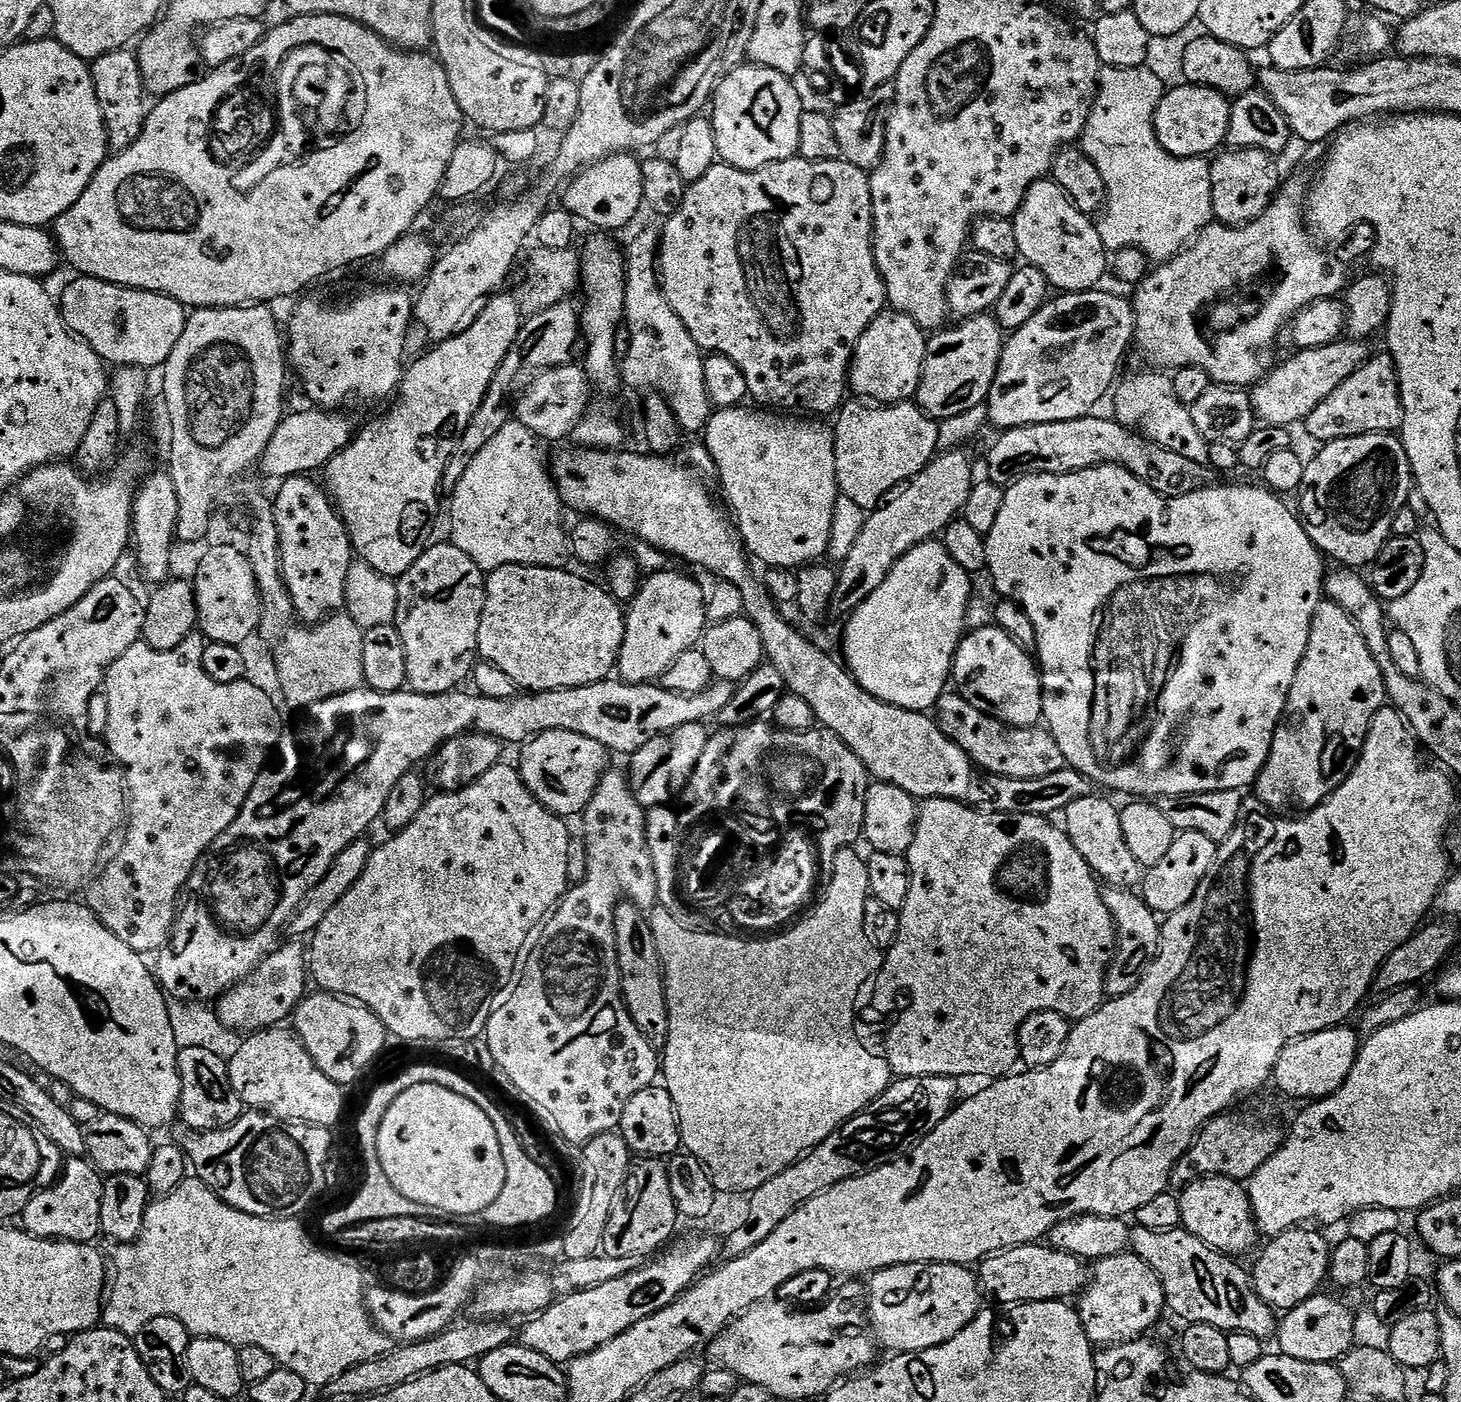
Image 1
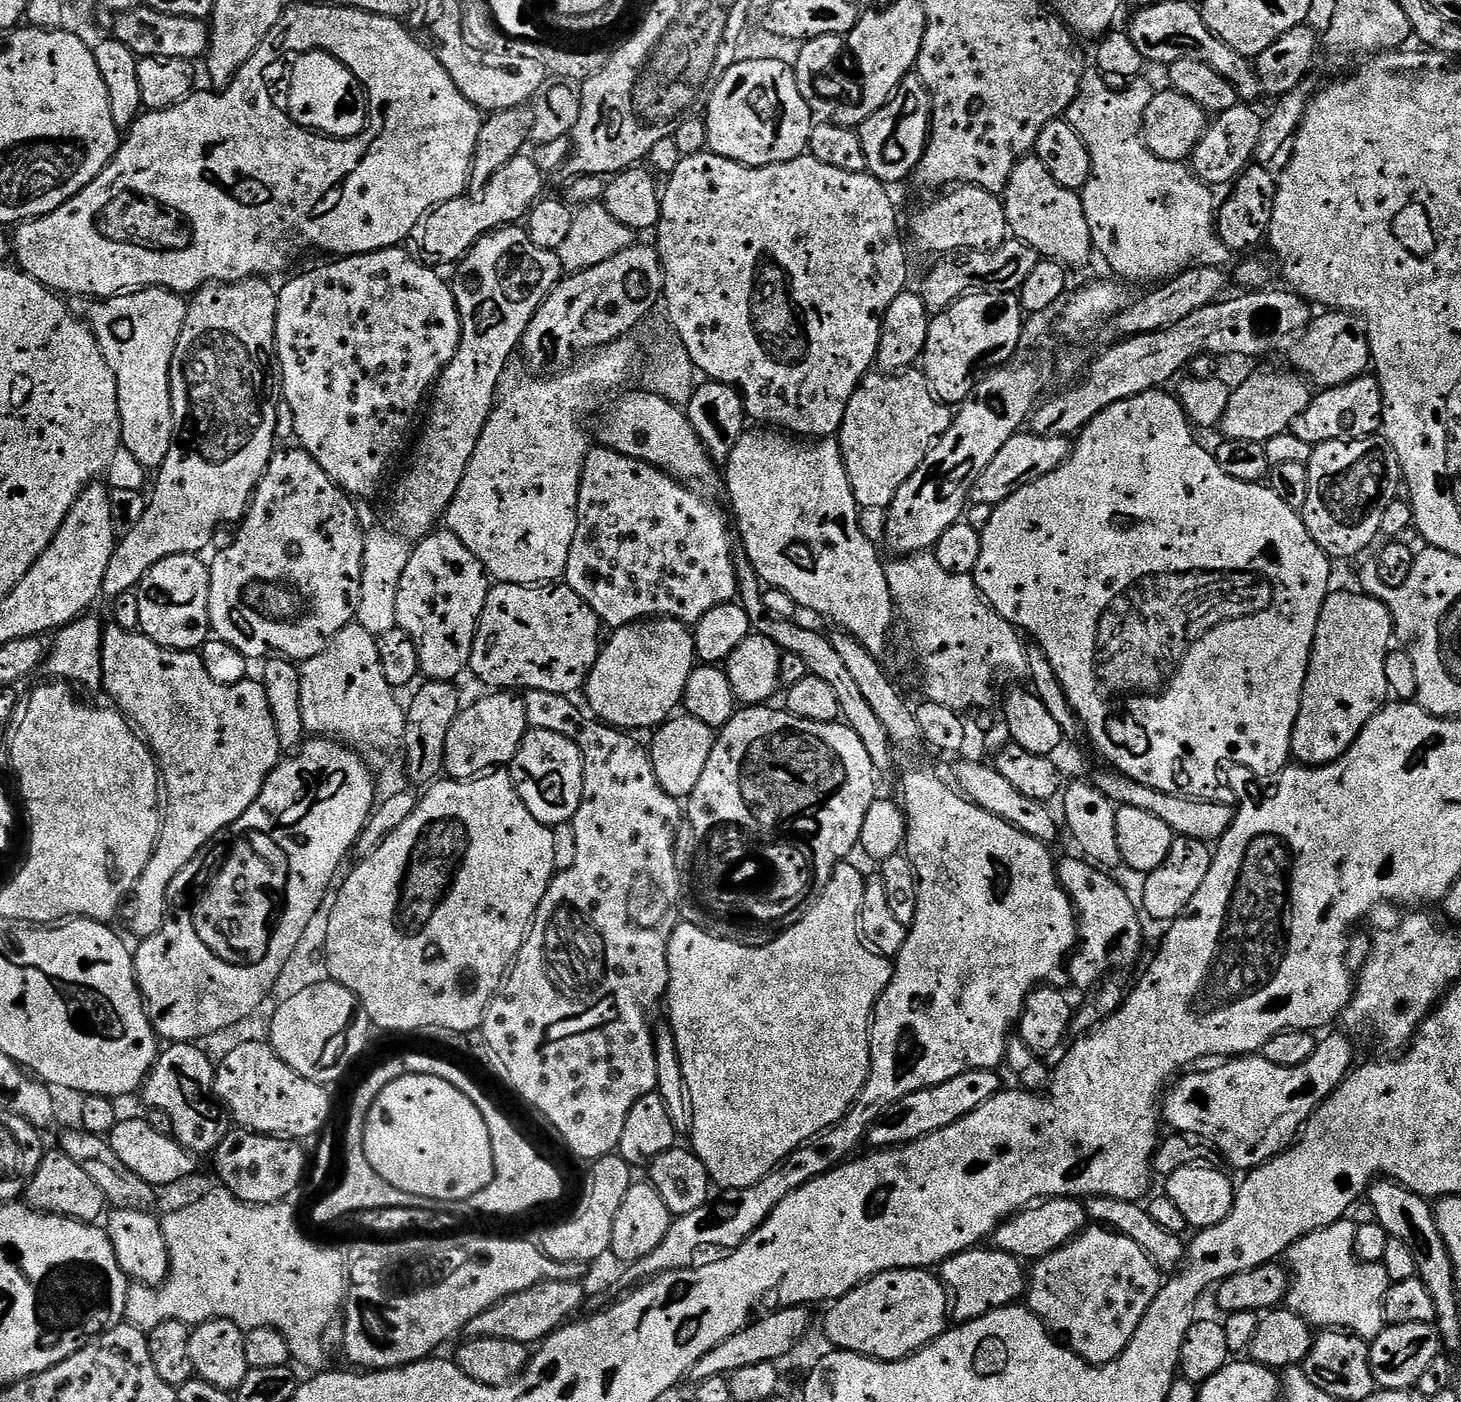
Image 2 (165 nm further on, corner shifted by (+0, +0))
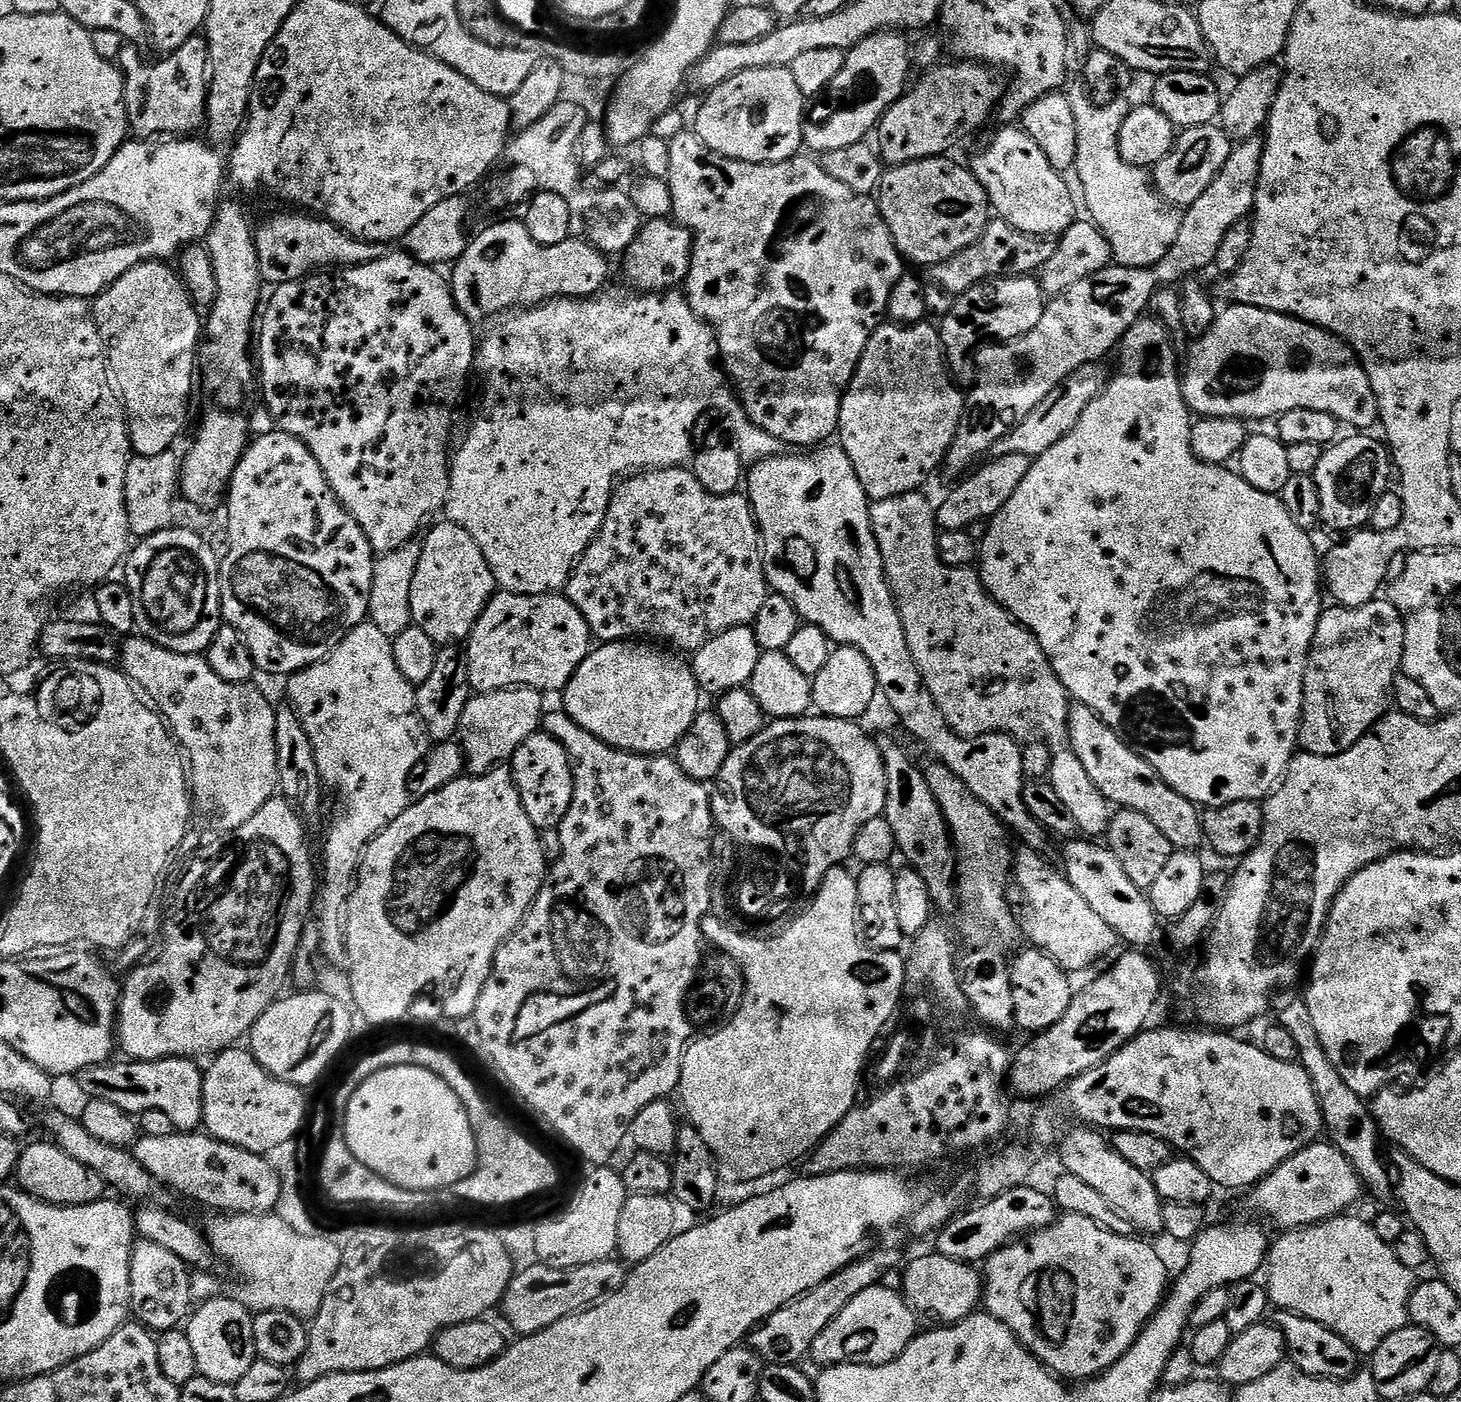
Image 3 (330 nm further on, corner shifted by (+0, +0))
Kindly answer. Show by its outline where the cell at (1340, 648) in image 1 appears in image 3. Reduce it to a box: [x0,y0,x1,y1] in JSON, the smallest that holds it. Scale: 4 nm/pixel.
[1299,598,1404,756]

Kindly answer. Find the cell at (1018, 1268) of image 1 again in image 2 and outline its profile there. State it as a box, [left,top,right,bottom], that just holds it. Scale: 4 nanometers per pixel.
[938,1246,1026,1325]

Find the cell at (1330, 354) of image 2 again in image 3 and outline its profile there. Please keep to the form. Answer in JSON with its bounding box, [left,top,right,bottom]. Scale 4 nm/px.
[1182,303,1380,430]

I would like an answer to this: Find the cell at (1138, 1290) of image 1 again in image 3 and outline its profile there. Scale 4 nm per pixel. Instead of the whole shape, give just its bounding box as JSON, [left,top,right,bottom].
[982,1215,1170,1382]

